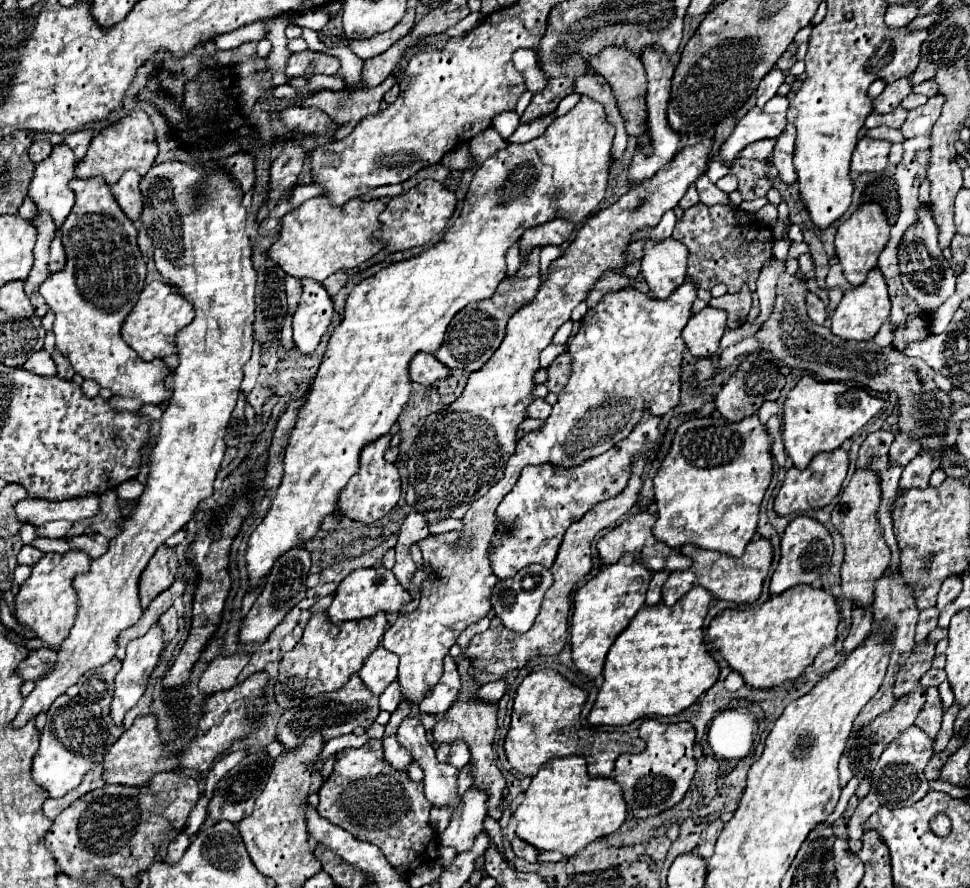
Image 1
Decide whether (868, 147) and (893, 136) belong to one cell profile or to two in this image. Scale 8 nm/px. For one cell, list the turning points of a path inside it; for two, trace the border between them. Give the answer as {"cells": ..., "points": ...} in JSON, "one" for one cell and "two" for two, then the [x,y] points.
{"cells":"two","points":[[862,134],[869,136],[870,138],[887,140],[888,142],[891,142],[891,145]]}

